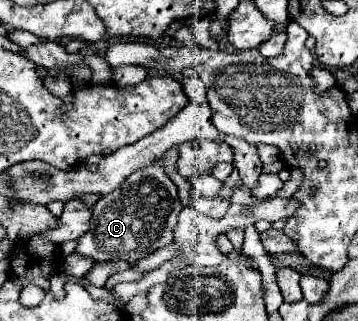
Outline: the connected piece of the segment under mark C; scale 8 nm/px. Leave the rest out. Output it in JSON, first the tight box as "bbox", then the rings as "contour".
{"bbox":[77,161,183,263],"contour":[[[161,161],[151,167],[135,171],[125,179],[121,187],[103,195],[93,207],[91,229],[77,239],[77,253],[87,255],[95,261],[127,261],[135,263],[149,253],[169,245],[173,241],[173,227],[183,205],[177,197],[175,183],[165,175]]]}

